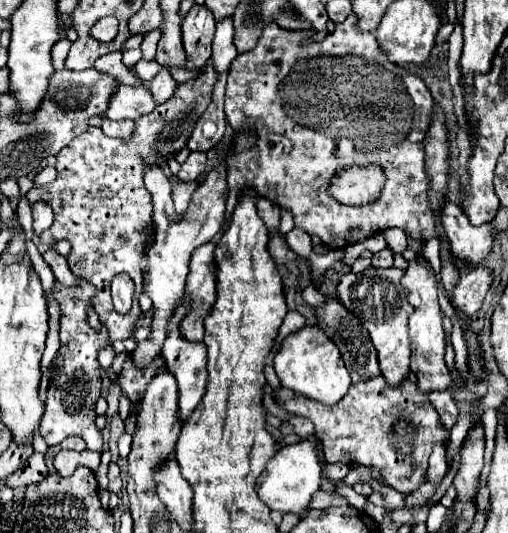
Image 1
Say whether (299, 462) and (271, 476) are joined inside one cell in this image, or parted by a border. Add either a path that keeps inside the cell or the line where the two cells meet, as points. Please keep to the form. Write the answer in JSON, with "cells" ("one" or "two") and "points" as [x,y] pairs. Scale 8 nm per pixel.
{"cells":"one","points":[[287,476]]}

